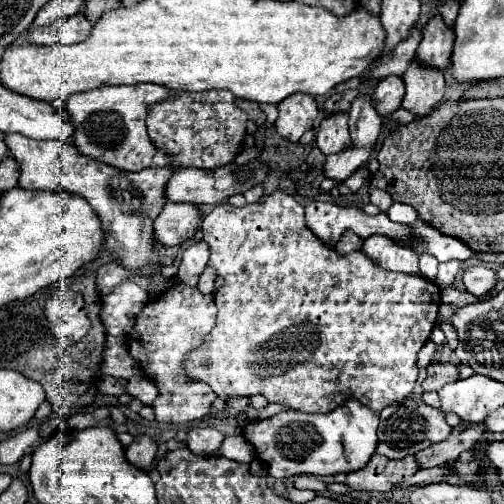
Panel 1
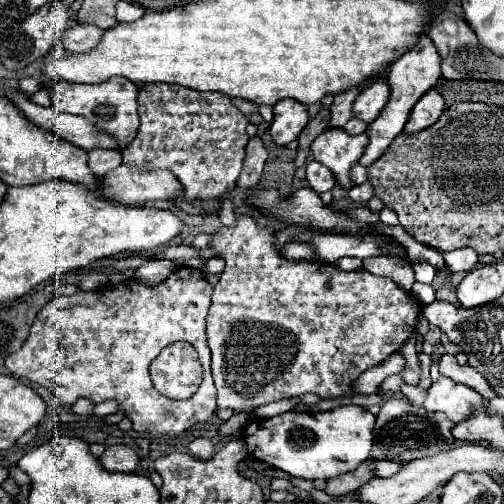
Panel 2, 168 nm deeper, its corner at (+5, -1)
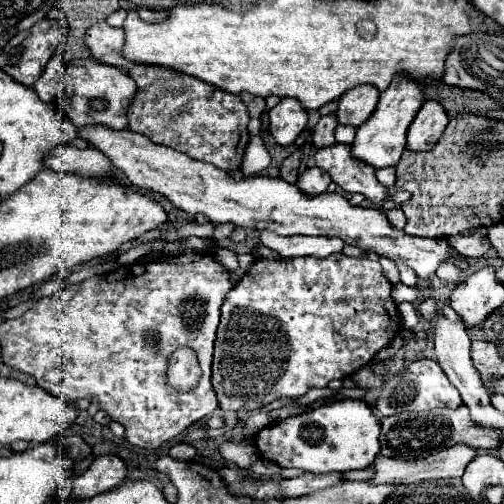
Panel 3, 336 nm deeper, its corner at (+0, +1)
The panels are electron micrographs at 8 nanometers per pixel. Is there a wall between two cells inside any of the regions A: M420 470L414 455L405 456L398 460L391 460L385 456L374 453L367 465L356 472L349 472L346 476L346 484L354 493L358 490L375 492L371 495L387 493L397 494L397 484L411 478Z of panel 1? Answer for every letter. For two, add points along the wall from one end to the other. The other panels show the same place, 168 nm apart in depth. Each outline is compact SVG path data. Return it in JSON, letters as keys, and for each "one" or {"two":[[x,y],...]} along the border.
{"A":"one"}

